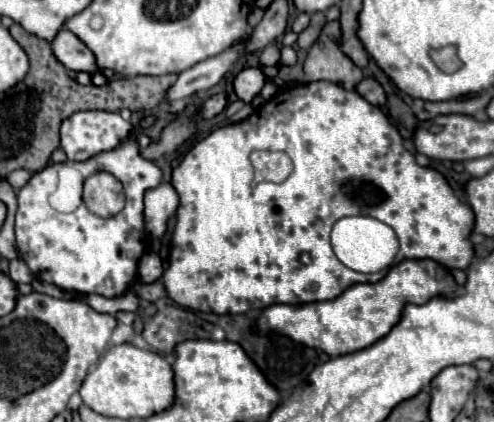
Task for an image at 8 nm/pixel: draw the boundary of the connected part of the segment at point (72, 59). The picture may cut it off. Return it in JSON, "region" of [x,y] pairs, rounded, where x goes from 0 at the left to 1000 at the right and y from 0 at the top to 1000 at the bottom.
{"region":[[[123,69],[111,88],[111,97],[103,102],[103,116],[111,126],[111,135],[144,168],[172,168],[180,178],[188,173],[209,173],[217,187],[229,187],[229,168],[213,168],[204,159],[196,159],[196,140],[192,130],[172,111],[172,102],[164,102],[164,92],[156,92],[144,73]]]}

